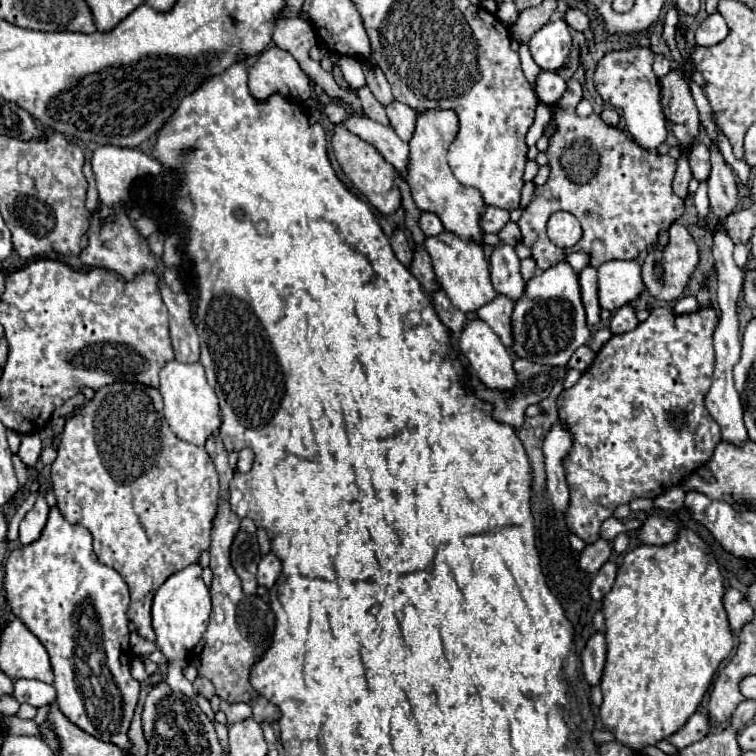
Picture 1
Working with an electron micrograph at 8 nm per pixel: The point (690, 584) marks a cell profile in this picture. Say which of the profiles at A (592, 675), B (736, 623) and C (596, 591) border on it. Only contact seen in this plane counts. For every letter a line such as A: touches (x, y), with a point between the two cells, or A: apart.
A: touches (606, 652)
B: touches (725, 611)
C: touches (612, 585)

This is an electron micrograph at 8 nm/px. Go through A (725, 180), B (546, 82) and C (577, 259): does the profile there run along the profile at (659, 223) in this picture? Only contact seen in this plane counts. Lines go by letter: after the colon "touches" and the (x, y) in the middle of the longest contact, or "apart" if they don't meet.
A: apart
B: touches (563, 94)
C: touches (580, 250)

